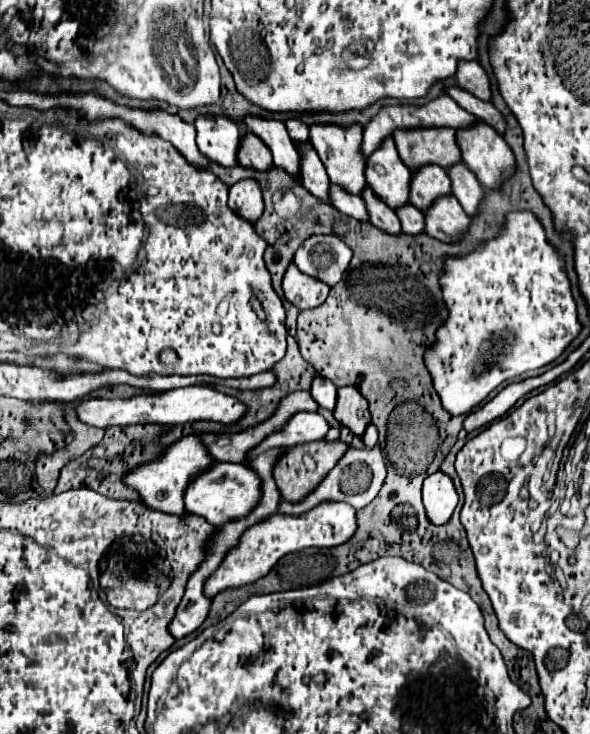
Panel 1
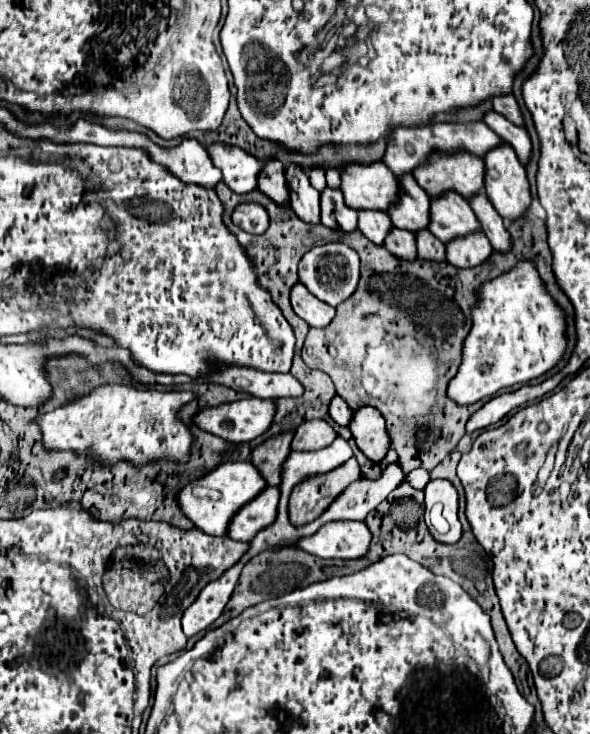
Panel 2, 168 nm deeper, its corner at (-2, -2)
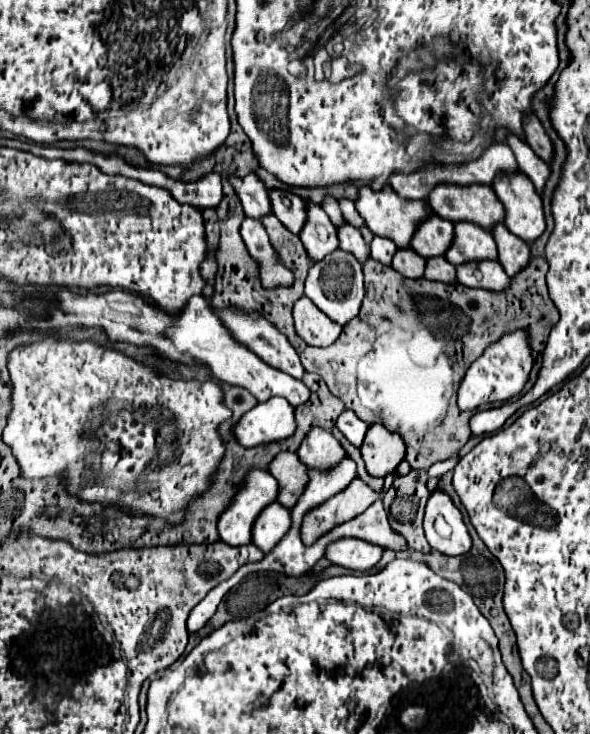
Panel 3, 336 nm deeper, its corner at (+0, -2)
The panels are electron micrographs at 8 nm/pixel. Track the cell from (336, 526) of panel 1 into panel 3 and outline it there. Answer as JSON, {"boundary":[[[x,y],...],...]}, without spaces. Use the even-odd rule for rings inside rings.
{"boundary":[[[340,539],[328,547],[326,559],[352,571],[368,571],[382,559],[382,553],[384,549],[372,543],[360,539]]]}

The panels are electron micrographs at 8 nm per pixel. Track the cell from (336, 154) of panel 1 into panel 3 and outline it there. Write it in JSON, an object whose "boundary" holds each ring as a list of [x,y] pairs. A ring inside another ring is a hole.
{"boundary":[[[362,187],[356,199],[356,209],[358,213],[364,217],[366,225],[370,227],[370,231],[378,237],[388,237],[396,243],[396,247],[410,247],[412,235],[416,233],[416,227],[420,225],[420,221],[424,221],[428,215],[432,215],[430,207],[426,205],[426,201],[406,201],[400,199],[392,187],[384,187],[382,191],[372,191],[370,187]]]}

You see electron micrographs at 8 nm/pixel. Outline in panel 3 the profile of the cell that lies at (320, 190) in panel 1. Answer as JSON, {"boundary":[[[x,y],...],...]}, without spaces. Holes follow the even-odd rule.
{"boundary":[[[346,223],[344,227],[338,229],[338,239],[340,239],[340,249],[352,253],[360,263],[366,263],[370,259],[370,247],[362,239],[360,231]]]}

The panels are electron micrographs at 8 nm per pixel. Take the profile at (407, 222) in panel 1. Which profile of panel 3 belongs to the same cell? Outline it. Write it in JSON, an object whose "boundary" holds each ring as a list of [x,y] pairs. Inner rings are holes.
{"boundary":[[[432,257],[426,261],[426,279],[440,281],[440,283],[458,283],[456,267],[450,265],[444,257]]]}

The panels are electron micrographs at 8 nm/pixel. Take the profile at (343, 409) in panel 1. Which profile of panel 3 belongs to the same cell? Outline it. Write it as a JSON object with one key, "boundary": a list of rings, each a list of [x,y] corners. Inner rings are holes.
{"boundary":[[[370,425],[364,445],[362,457],[366,461],[366,471],[372,477],[386,477],[396,475],[398,465],[406,457],[406,445],[398,433],[390,433],[382,425]]]}

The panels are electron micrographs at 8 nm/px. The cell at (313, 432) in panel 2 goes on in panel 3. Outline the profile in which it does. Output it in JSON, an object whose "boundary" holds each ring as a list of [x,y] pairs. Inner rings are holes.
{"boundary":[[[316,427],[302,441],[302,445],[298,449],[298,457],[310,469],[328,471],[328,469],[336,467],[336,463],[340,463],[340,459],[346,457],[346,451],[342,449],[342,445],[336,441],[336,437],[330,431]]]}

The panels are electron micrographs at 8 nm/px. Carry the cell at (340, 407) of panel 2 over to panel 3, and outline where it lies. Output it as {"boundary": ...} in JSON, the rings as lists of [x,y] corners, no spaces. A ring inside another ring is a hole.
{"boundary":[[[346,409],[340,417],[338,417],[338,423],[336,427],[342,431],[342,435],[354,445],[360,449],[360,443],[364,441],[364,435],[368,431],[368,423],[364,423],[362,419],[358,419],[350,409]]]}

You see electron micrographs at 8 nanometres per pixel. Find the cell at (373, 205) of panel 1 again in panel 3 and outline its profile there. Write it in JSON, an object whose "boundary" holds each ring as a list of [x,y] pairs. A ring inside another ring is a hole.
{"boundary":[[[398,249],[394,255],[394,261],[392,261],[392,267],[408,279],[420,279],[420,277],[424,277],[426,261],[420,259],[420,255],[416,255],[416,251],[412,251],[412,249]]]}

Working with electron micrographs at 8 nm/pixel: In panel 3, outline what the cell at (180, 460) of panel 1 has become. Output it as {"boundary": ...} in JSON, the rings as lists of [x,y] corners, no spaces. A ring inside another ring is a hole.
{"boundary":[[[250,471],[234,503],[220,515],[218,533],[228,545],[248,545],[252,541],[252,523],[268,503],[276,501],[278,483],[268,471]]]}

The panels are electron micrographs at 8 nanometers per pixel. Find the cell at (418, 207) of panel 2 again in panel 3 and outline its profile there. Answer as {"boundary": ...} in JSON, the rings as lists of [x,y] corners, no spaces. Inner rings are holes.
{"boundary":[[[432,215],[418,225],[412,239],[412,249],[424,259],[432,259],[444,257],[448,243],[452,243],[452,223],[440,219],[438,215]]]}

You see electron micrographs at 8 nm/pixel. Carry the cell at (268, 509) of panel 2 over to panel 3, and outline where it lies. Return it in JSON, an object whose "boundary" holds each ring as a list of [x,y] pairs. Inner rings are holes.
{"boundary":[[[270,503],[254,523],[252,543],[260,547],[264,553],[268,553],[288,533],[288,527],[290,527],[290,511],[280,503]]]}

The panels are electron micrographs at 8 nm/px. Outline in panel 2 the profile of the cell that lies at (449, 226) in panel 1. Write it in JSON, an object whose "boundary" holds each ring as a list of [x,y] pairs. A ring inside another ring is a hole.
{"boundary":[[[482,231],[468,237],[454,237],[446,243],[446,261],[454,267],[474,267],[484,263],[492,253],[492,245]]]}

